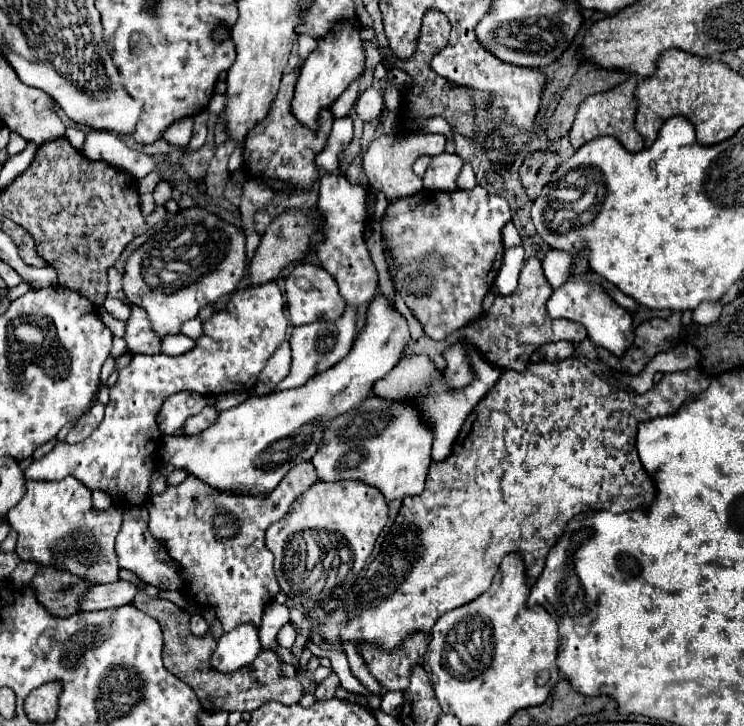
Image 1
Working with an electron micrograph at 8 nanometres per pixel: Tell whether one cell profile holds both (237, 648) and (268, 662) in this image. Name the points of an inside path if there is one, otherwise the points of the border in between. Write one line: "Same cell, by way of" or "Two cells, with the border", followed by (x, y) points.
Two cells, with the border (217, 640), (217, 647), (214, 649), (209, 660), (210, 665), (213, 670), (229, 674), (249, 665), (256, 659), (258, 653), (264, 647)

